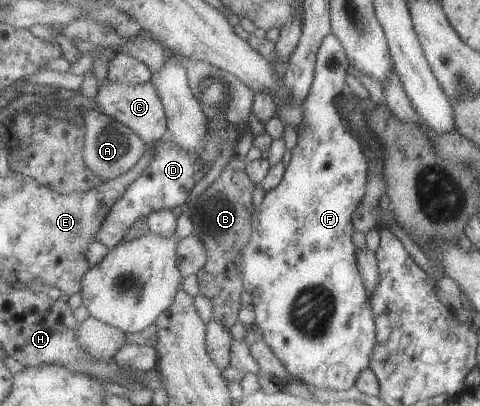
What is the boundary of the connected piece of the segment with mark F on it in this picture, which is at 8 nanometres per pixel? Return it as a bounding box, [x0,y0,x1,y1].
[242,34,376,390]

